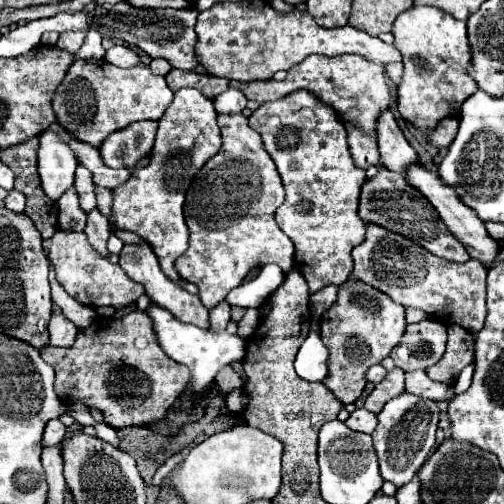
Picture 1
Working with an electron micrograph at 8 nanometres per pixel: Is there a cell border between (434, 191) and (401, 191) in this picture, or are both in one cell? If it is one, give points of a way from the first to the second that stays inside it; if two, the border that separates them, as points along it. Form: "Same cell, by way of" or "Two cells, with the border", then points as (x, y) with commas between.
Two cells, with the border (403, 172), (407, 183), (417, 189), (417, 191), (420, 191), (429, 200), (429, 203), (437, 210), (443, 223), (447, 225), (449, 231), (459, 240)

